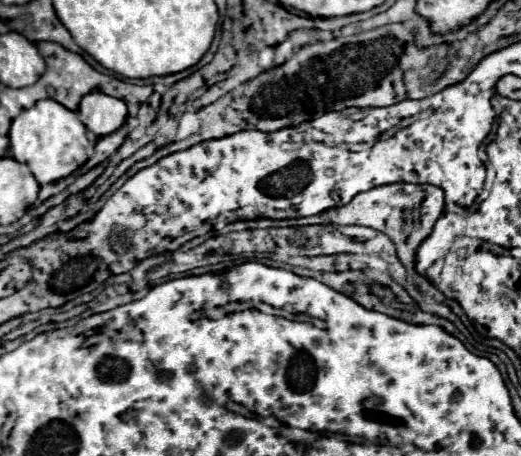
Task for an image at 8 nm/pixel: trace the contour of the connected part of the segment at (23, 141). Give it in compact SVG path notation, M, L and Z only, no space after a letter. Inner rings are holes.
M39 100L33 108L23 110L13 120L9 142L13 158L27 164L39 184L49 184L69 176L93 156L95 136L87 132L77 112L61 108L61 104L57 104L55 100Z

